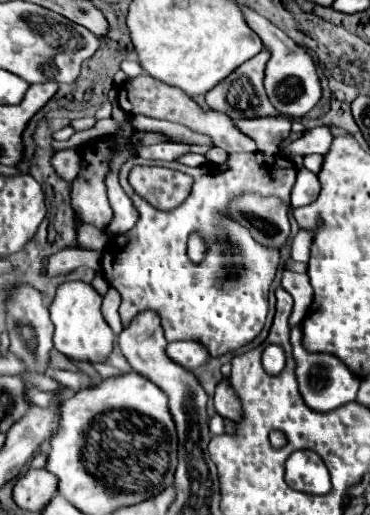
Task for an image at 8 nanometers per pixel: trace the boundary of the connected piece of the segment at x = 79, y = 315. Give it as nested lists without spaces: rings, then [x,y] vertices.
[[[71,281],[69,285],[61,285],[51,303],[51,321],[55,325],[55,349],[61,351],[71,361],[85,363],[105,363],[117,343],[115,333],[109,329],[107,321],[101,315],[101,295],[81,281]]]

